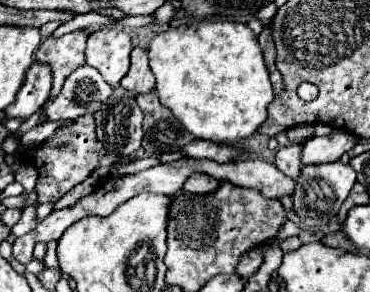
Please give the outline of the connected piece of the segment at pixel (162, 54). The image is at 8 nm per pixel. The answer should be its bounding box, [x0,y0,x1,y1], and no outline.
[148,20,274,144]

